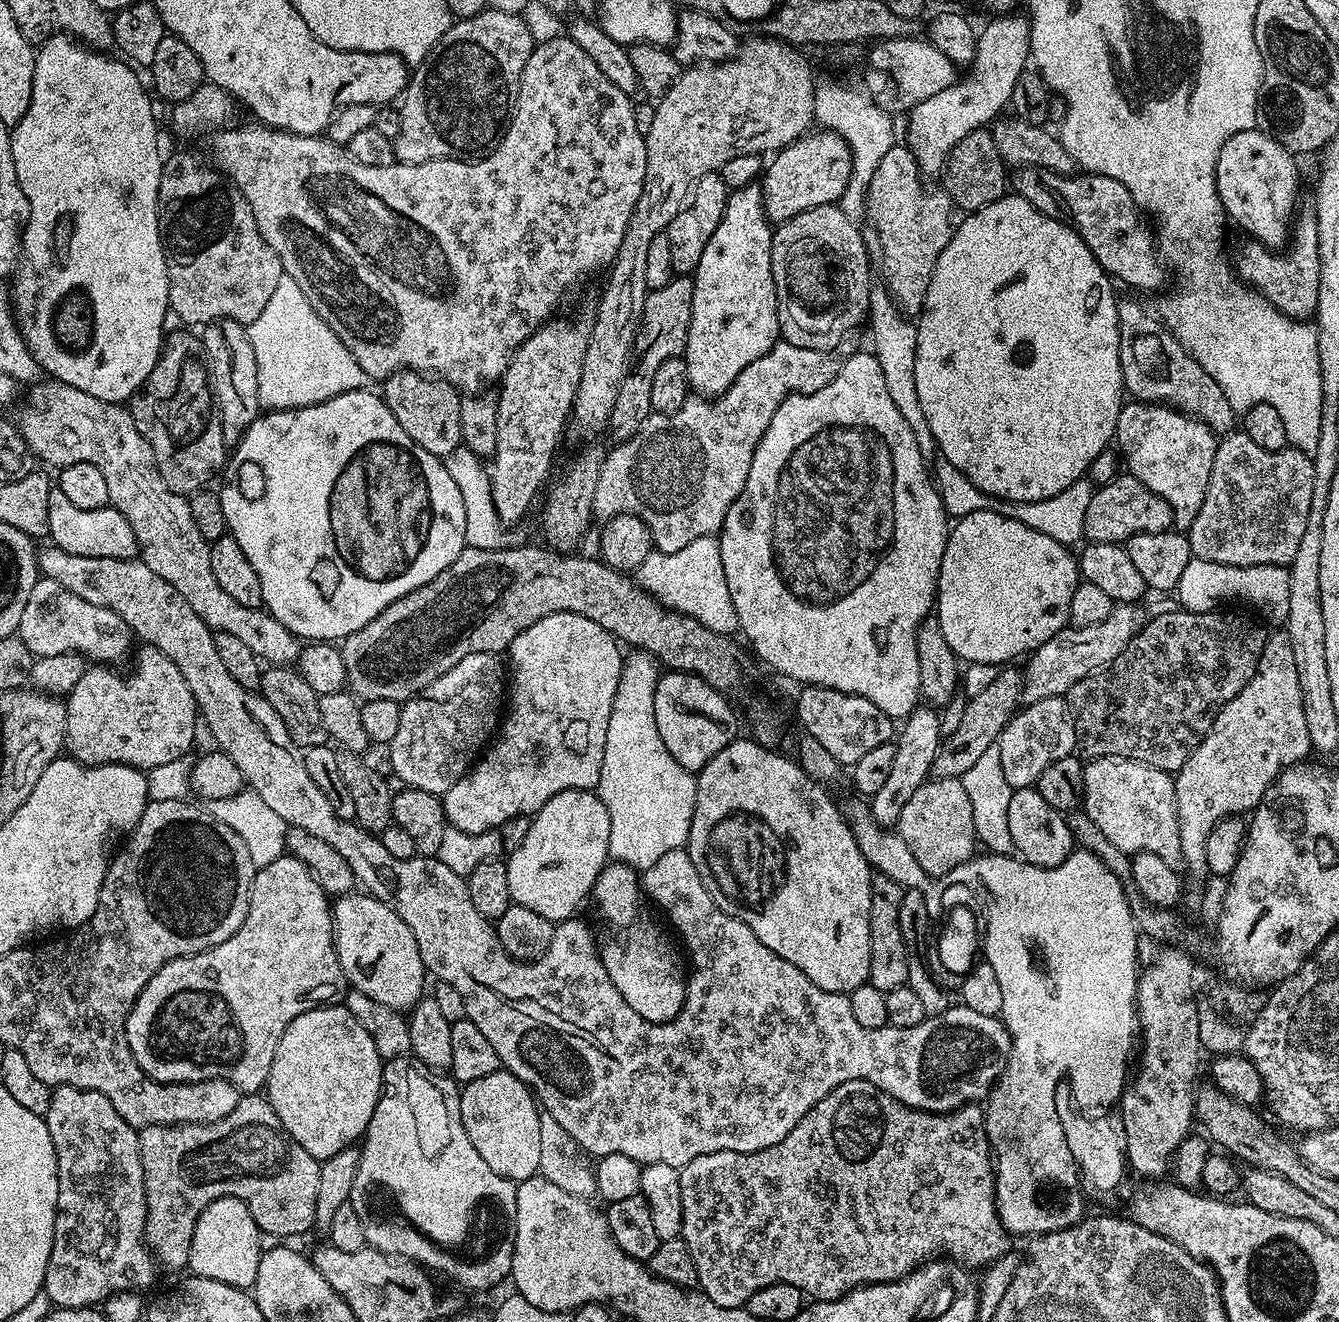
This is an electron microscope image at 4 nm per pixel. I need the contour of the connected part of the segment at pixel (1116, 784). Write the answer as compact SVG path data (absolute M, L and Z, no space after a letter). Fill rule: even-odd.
M1097 756L1089 759L1084 766L1082 811L1119 850L1129 854L1153 852L1171 865L1181 859L1176 782L1169 773L1130 758Z

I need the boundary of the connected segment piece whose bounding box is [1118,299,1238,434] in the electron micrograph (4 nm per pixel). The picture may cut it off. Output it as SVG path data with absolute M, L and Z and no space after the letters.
M1121 299L1118 326L1124 390L1133 401L1167 404L1200 420L1217 434L1227 434L1237 427L1238 414L1230 406L1226 394L1222 394L1222 386L1202 370L1199 362L1180 345L1159 315L1152 313L1151 316L1136 300Z

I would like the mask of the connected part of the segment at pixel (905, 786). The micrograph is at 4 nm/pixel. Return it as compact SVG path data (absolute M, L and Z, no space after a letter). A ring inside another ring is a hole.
M918 706L899 725L898 735L894 740L894 767L890 770L886 786L879 788L878 794L870 797L872 817L879 822L881 828L888 830L897 824L902 814L902 806L906 806L906 802L910 802L910 797L914 795L914 790L918 790L918 786L925 784L932 776L932 763L942 743L940 722L941 713L937 709Z

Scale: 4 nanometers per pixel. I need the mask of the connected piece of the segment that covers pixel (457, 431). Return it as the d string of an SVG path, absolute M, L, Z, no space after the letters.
M401 370L383 381L382 399L384 406L394 418L398 418L401 432L416 443L417 448L426 450L431 456L441 458L461 447L462 434L462 399L461 393L453 384L433 378L423 372Z

